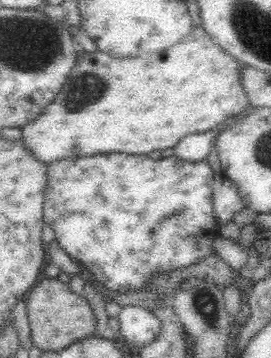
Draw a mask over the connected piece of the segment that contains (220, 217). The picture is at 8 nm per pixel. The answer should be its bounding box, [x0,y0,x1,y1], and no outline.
[212,173,245,225]

